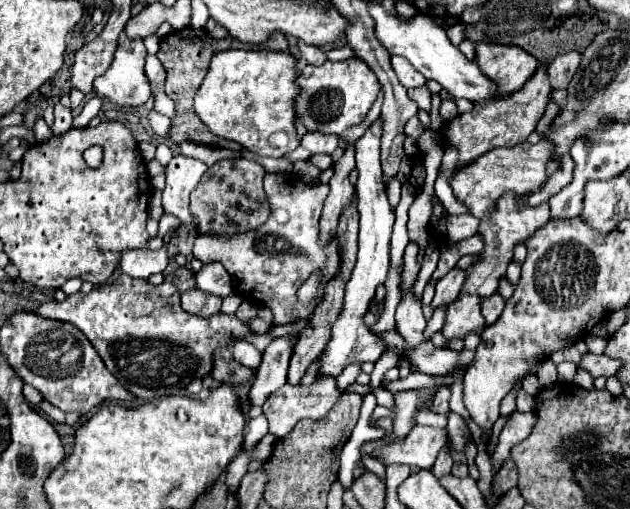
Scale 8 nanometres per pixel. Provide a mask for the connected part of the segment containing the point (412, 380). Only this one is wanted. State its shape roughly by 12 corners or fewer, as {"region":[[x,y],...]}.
{"region":[[412,372],[390,382],[387,389],[395,394],[409,389],[451,387],[452,375],[431,376]]}

